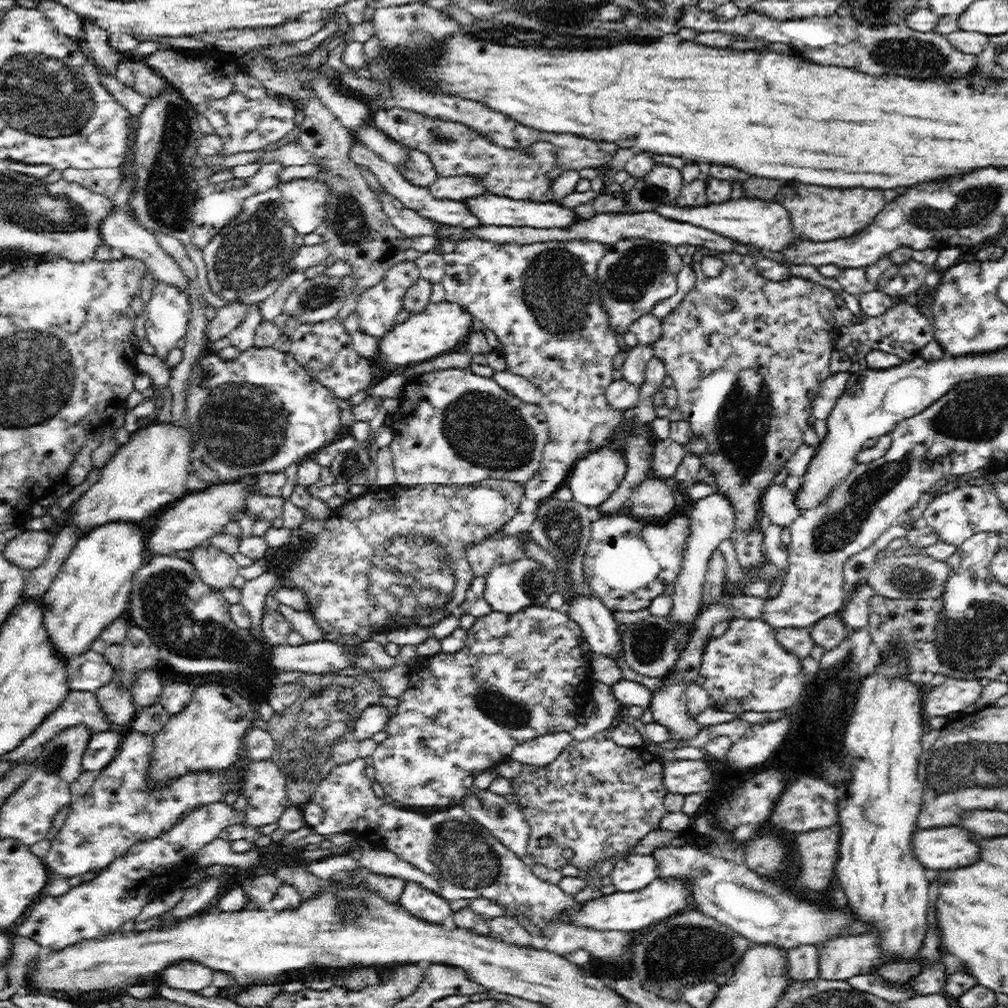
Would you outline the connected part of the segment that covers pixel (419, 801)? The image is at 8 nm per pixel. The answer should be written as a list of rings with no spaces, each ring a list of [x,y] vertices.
[[[536,605],[528,606],[528,608],[524,608],[524,610],[522,610],[521,612],[512,615],[506,615],[503,613],[493,611],[491,614],[488,614],[487,616],[478,617],[474,626],[472,626],[470,630],[467,630],[467,632],[468,638],[466,638],[464,642],[464,648],[460,648],[458,652],[455,652],[454,654],[446,654],[440,652],[434,656],[420,658],[418,662],[411,666],[411,689],[404,692],[404,694],[401,694],[396,714],[389,718],[389,721],[387,722],[386,727],[384,728],[384,730],[386,730],[388,733],[387,738],[382,743],[378,744],[378,746],[376,746],[376,750],[374,750],[374,752],[372,752],[371,754],[372,768],[374,768],[375,771],[375,780],[383,787],[386,799],[388,799],[390,802],[401,802],[401,804],[406,807],[460,806],[460,804],[463,802],[463,798],[468,794],[468,788],[473,786],[474,779],[476,778],[476,776],[478,776],[478,774],[490,771],[495,767],[499,766],[500,764],[506,763],[508,759],[511,757],[512,749],[515,746],[518,746],[519,744],[526,742],[527,740],[532,740],[533,738],[538,738],[539,736],[545,734],[554,734],[555,732],[572,732],[572,730],[574,730],[579,725],[577,720],[583,710],[583,707],[591,700],[592,683],[589,681],[590,671],[588,668],[588,664],[586,663],[586,660],[584,660],[584,652],[582,651],[582,648],[580,648],[580,644],[582,644],[582,642],[584,641],[584,638],[582,636],[582,630],[576,622],[572,621],[569,618],[567,612],[564,611],[564,609],[557,611],[549,606]]]

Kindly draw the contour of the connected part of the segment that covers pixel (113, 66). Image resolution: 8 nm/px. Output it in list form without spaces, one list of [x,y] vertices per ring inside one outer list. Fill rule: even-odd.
[[[80,16],[79,18],[83,20],[82,25],[85,29],[84,33],[88,44],[88,49],[90,49],[91,55],[93,56],[96,65],[104,68],[104,70],[106,70],[109,75],[117,74],[119,64],[127,62],[127,60],[131,57],[129,57],[127,54],[123,54],[120,51],[117,51],[116,49],[113,49],[111,43],[109,42],[109,33],[107,31],[104,31],[104,29],[102,28],[96,27],[96,25],[94,24],[90,24],[90,21],[86,21]]]

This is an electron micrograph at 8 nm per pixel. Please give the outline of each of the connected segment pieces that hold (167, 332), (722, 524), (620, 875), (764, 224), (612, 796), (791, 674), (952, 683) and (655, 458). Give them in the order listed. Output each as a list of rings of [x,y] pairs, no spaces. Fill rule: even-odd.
[[[162,281],[151,293],[145,306],[148,312],[145,336],[155,348],[155,355],[164,361],[188,332],[192,308],[186,294]]]
[[[718,490],[703,500],[696,501],[694,508],[690,511],[690,524],[688,542],[684,550],[678,578],[673,582],[674,592],[670,596],[673,600],[673,606],[670,614],[666,617],[677,624],[689,626],[699,614],[702,602],[702,586],[708,570],[708,561],[712,552],[716,552],[720,543],[730,539],[730,535],[735,528],[736,520],[734,507],[726,497],[720,495]]]
[[[634,855],[626,856],[626,860],[618,860],[609,874],[612,884],[620,892],[636,892],[648,886],[650,882],[658,879],[658,863],[652,855]]]
[[[741,197],[740,199],[730,199],[720,204],[709,203],[698,205],[697,207],[670,204],[658,206],[655,211],[664,218],[701,226],[738,243],[753,244],[774,252],[780,252],[788,245],[804,240],[801,236],[793,234],[789,212],[775,201],[768,202],[766,200]]]
[[[606,729],[588,740],[573,740],[551,764],[543,767],[522,766],[521,772],[511,780],[511,792],[518,796],[519,810],[531,828],[527,852],[533,856],[534,862],[554,870],[568,864],[580,870],[592,870],[599,868],[606,858],[630,854],[646,834],[660,829],[660,820],[668,813],[664,800],[669,794],[664,784],[662,760],[647,748],[633,749],[616,744],[611,736],[611,730]],[[540,838],[550,838],[550,845],[540,847]],[[566,848],[574,850],[573,858],[562,855]]]
[[[730,620],[730,627],[720,637],[713,637],[706,644],[700,664],[700,674],[694,682],[710,693],[712,706],[722,712],[778,712],[791,708],[805,695],[811,677],[801,667],[801,659],[782,648],[777,641],[775,629],[762,620]]]
[[[948,677],[944,683],[935,686],[931,692],[924,693],[922,700],[924,717],[928,719],[934,716],[954,718],[956,714],[961,716],[967,711],[973,710],[975,702],[980,698],[983,691],[983,686],[978,681],[979,679],[962,680]]]
[[[671,438],[656,440],[651,460],[651,470],[658,479],[672,481],[680,462],[684,460],[688,449]]]

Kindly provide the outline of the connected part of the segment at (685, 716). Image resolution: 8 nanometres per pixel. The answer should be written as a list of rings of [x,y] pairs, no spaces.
[[[670,670],[661,681],[661,688],[652,691],[652,704],[647,710],[652,713],[654,721],[669,731],[672,741],[684,742],[694,738],[702,726],[688,713],[687,682],[675,670]]]

